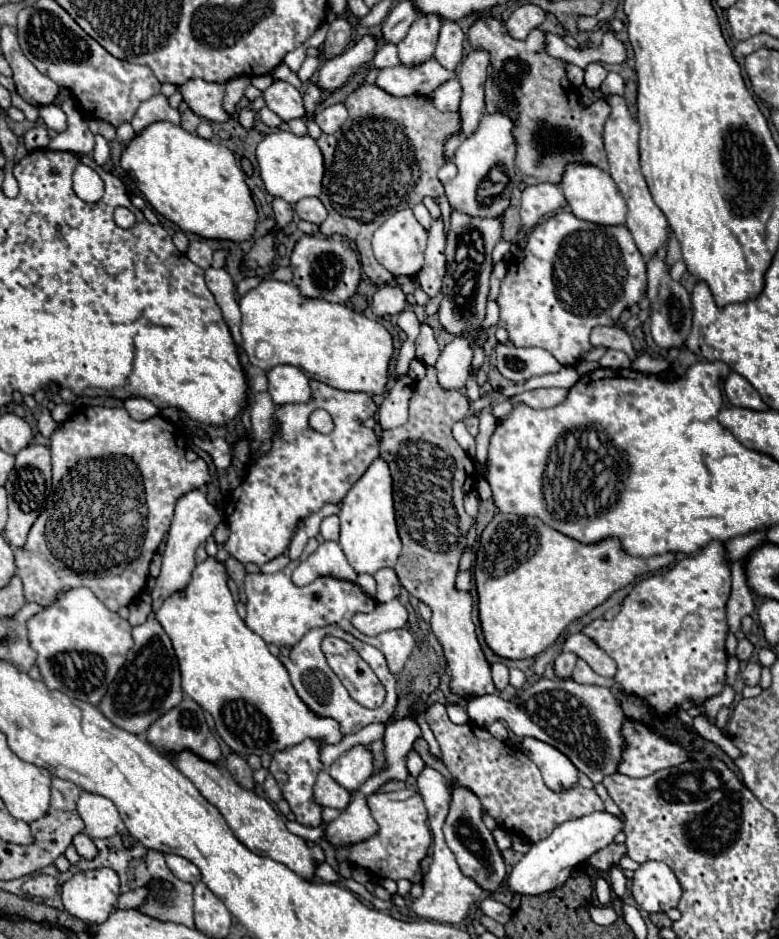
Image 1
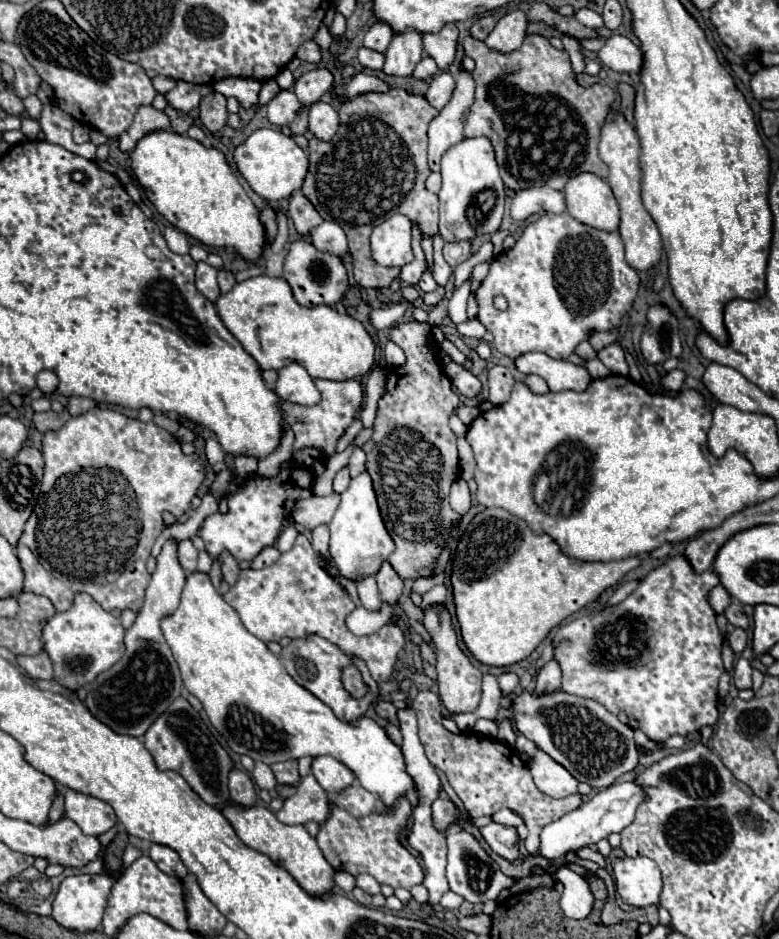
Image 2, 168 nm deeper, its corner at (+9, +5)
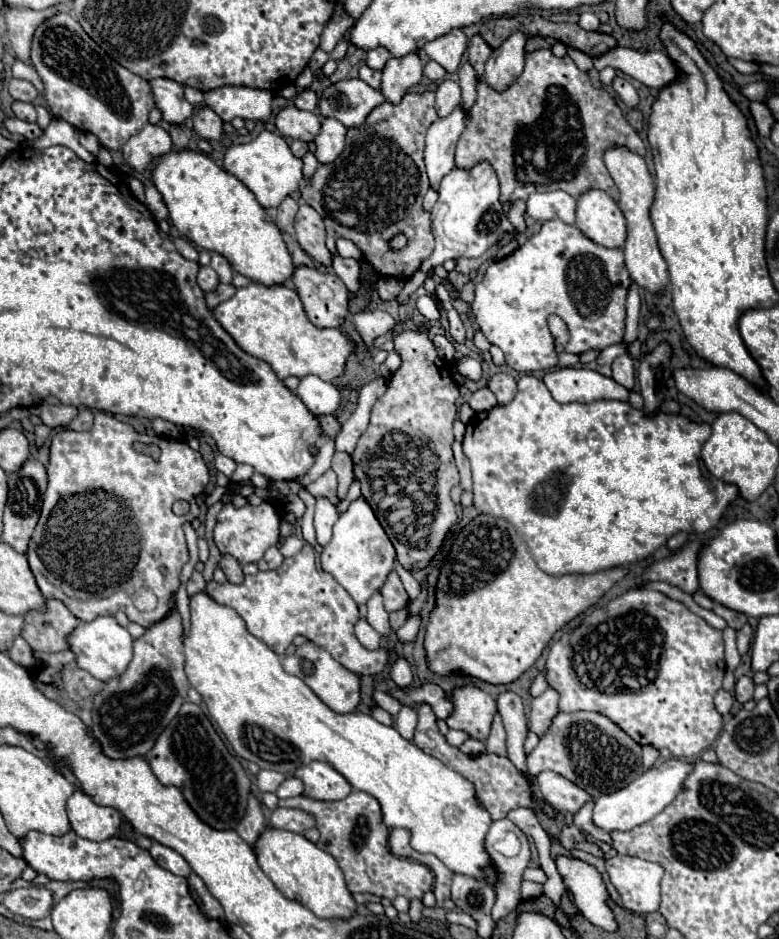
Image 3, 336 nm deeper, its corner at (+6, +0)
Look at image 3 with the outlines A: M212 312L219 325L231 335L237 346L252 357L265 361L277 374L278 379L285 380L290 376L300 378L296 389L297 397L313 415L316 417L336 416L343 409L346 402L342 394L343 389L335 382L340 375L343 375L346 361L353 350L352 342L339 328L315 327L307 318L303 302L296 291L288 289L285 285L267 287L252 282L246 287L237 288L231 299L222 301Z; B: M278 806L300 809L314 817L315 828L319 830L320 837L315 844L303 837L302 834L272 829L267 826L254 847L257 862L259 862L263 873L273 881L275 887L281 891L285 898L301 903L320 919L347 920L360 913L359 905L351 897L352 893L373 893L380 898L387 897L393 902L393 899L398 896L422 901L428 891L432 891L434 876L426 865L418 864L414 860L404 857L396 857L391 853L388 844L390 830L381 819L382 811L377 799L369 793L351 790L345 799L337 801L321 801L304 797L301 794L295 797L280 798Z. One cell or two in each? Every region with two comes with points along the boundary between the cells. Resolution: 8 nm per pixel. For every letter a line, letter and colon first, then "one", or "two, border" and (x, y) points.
A: two, border (300, 378), (307, 374), (314, 374), (334, 383)
B: two, border (316, 843), (334, 860), (342, 873), (347, 889), (351, 893)

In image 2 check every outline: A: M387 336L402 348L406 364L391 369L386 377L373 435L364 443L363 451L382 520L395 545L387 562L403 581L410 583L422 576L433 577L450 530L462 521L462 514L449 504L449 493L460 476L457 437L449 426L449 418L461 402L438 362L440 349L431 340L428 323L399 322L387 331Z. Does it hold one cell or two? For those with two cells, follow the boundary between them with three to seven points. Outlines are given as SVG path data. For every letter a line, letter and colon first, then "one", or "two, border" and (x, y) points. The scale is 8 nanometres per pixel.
A: one

